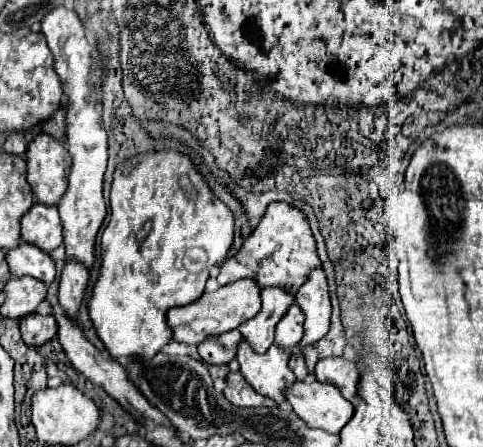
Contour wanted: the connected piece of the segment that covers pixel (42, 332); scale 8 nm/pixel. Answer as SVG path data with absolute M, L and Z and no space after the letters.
M28 315L20 319L20 331L22 331L22 341L26 345L40 347L48 343L56 333L58 333L58 323L52 315Z

